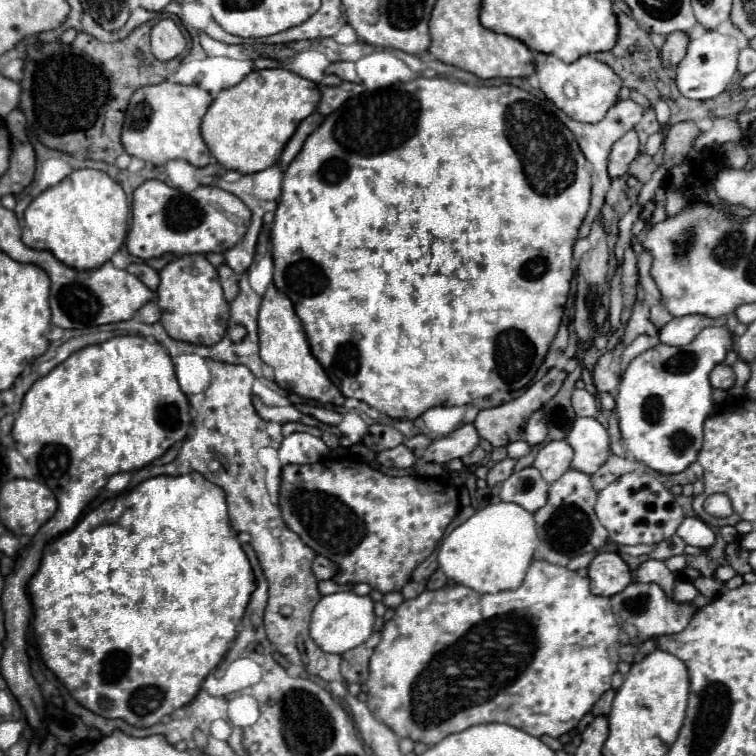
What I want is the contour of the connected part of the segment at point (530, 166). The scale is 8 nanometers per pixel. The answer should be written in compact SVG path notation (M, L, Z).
M418 76L410 82L404 84L394 84L390 88L384 90L376 90L376 92L364 92L352 100L346 102L346 106L342 106L340 110L332 112L330 116L324 118L324 122L310 134L310 138L306 138L304 148L300 150L300 154L292 160L292 164L288 166L288 170L284 172L284 180L282 180L282 196L278 200L278 208L274 214L274 224L270 230L270 242L272 242L272 258L274 258L274 286L286 294L294 308L298 318L302 320L302 326L306 330L312 354L318 358L318 362L322 364L322 368L326 370L328 378L336 384L338 380L338 388L346 398L356 398L362 400L366 404L370 404L372 408L376 408L378 412L390 416L390 418L408 418L414 420L418 416L422 416L428 408L434 406L466 406L476 398L484 398L494 394L496 390L512 390L512 388L524 388L536 374L536 370L540 368L540 364L544 362L544 356L548 352L550 342L554 340L562 314L564 314L564 304L568 300L568 290L570 290L570 280L574 276L572 270L572 246L578 238L578 230L580 224L588 212L590 206L590 168L588 162L584 158L584 154L580 152L580 146L574 138L574 134L562 124L562 120L556 116L556 108L552 106L552 102L548 100L538 100L534 94L520 90L516 86L510 84L502 84L502 86L468 86L462 82L452 82L446 78L424 78Z

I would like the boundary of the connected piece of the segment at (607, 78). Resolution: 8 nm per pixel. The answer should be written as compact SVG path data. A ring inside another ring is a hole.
M536 54L536 78L540 82L540 90L546 94L548 100L552 100L572 120L586 124L600 122L616 104L618 94L624 86L620 76L608 64L596 60L594 56L582 56L574 64L564 64L556 56Z

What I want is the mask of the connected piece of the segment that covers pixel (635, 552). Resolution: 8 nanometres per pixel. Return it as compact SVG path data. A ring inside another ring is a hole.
M618 546L616 548L620 554L630 554L630 556L642 556L642 554L650 554L654 550L654 546Z

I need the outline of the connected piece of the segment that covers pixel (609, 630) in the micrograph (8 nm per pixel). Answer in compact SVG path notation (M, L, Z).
M534 560L526 572L526 580L522 582L520 588L516 590L506 590L506 592L498 592L498 594L478 594L468 586L462 584L452 584L452 586L444 586L440 590L424 590L420 596L412 598L412 600L404 600L392 620L388 620L384 624L382 630L382 640L380 644L374 648L374 654L370 658L370 676L366 680L366 690L368 690L368 708L370 712L386 722L386 726L390 726L400 738L410 738L414 742L422 742L426 746L434 746L440 740L444 740L450 734L462 732L470 726L476 724L486 724L486 722L502 722L502 724L510 724L514 728L520 728L532 736L562 736L566 732L570 732L572 728L578 726L578 722L582 720L582 716L586 712L592 710L594 702L606 692L610 690L610 680L612 674L618 668L618 622L616 616L612 612L610 600L604 596L594 596L590 592L590 580L578 576L576 572L564 568L564 566L556 566L544 560Z

